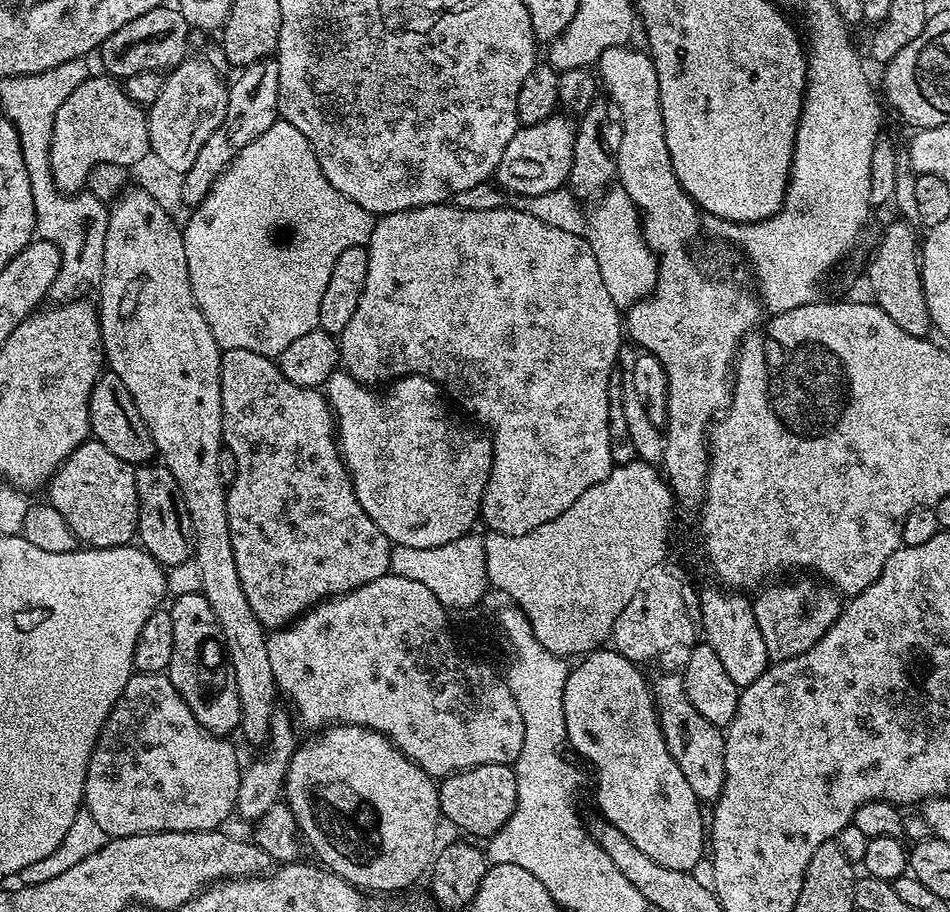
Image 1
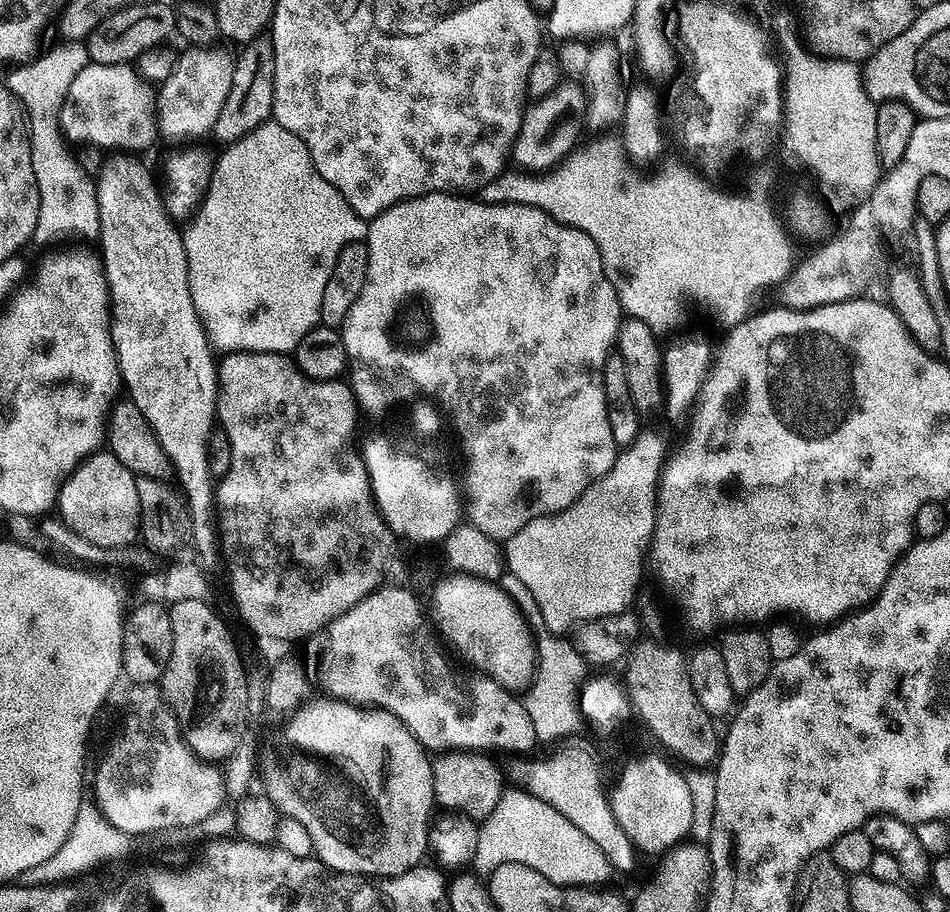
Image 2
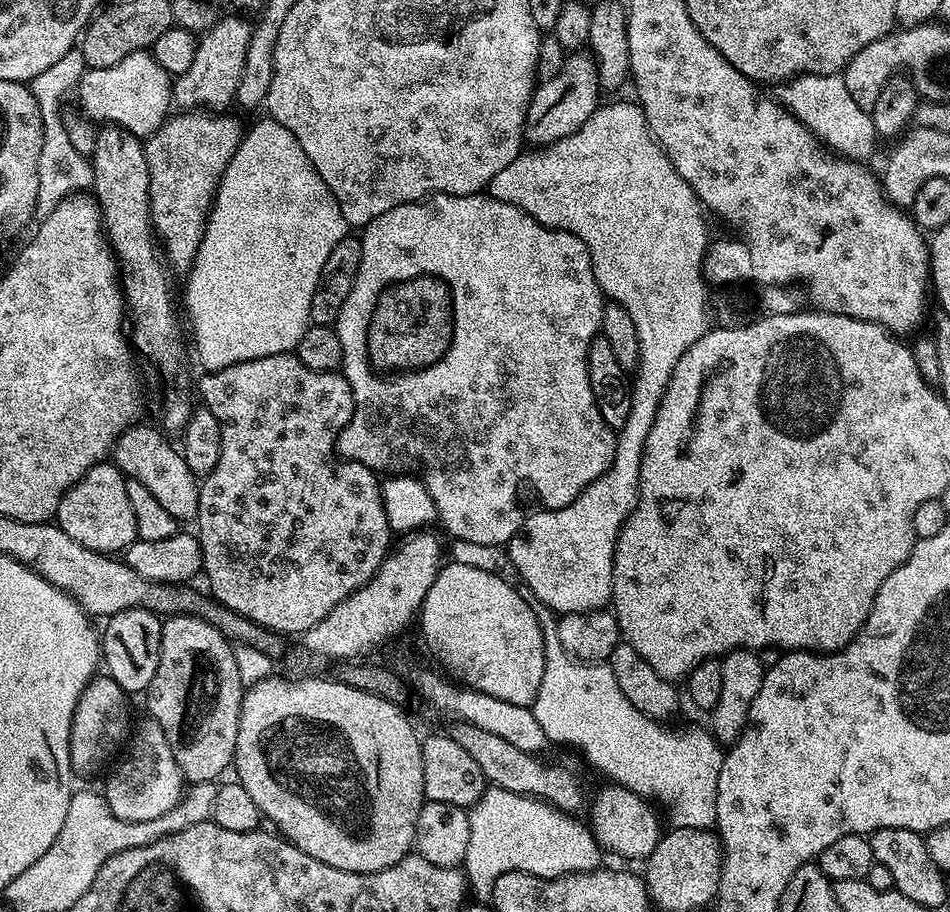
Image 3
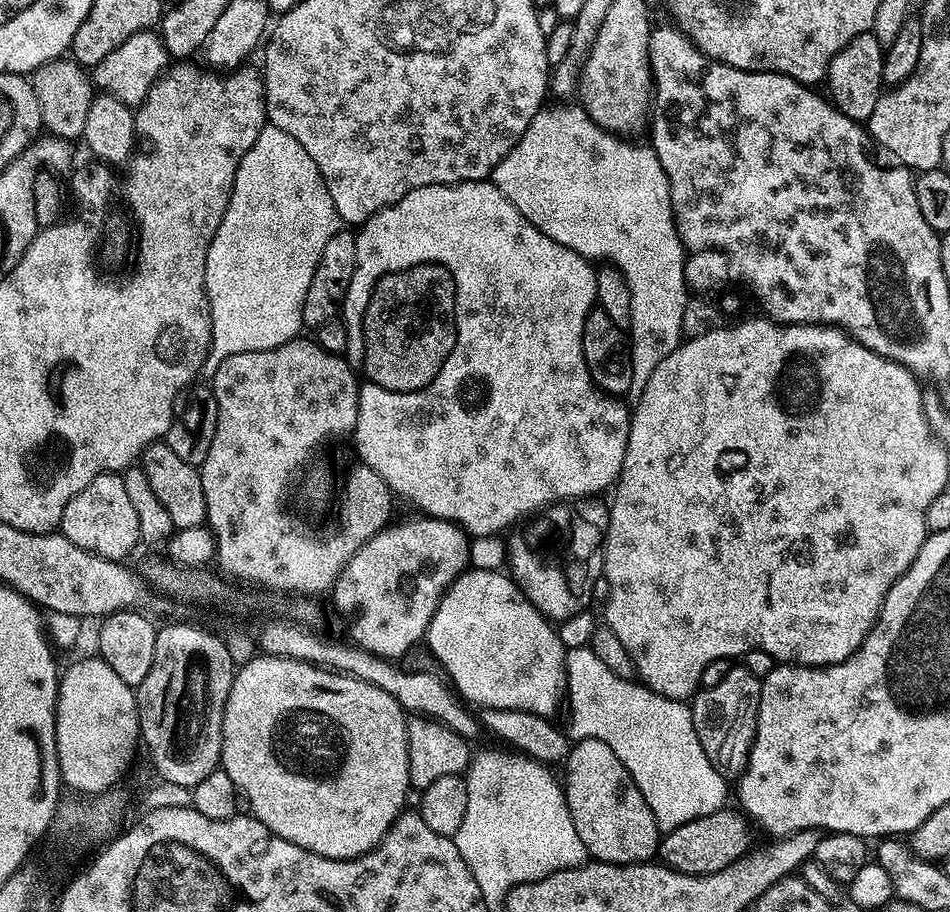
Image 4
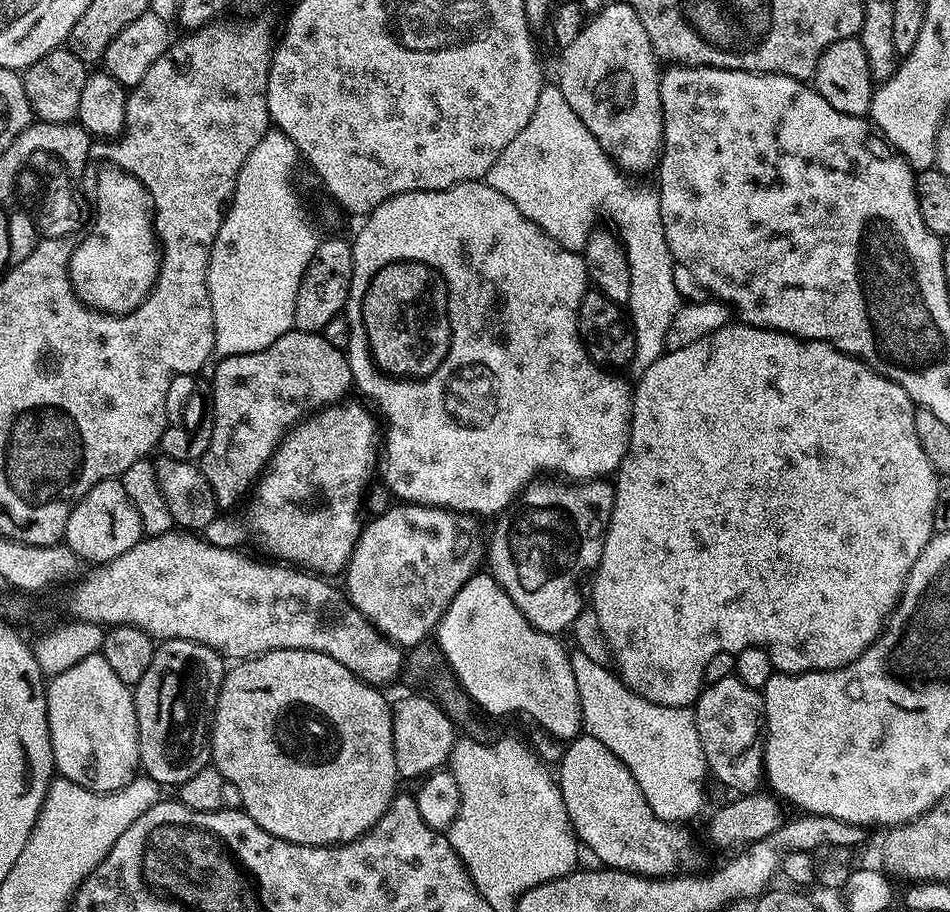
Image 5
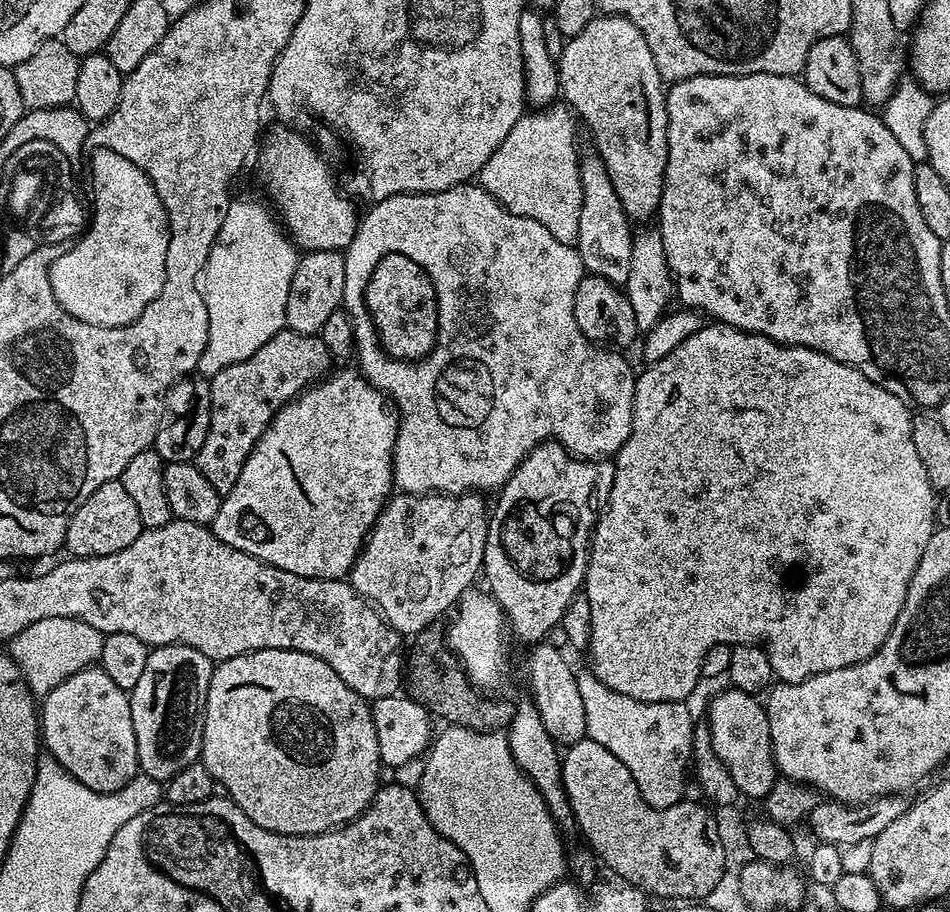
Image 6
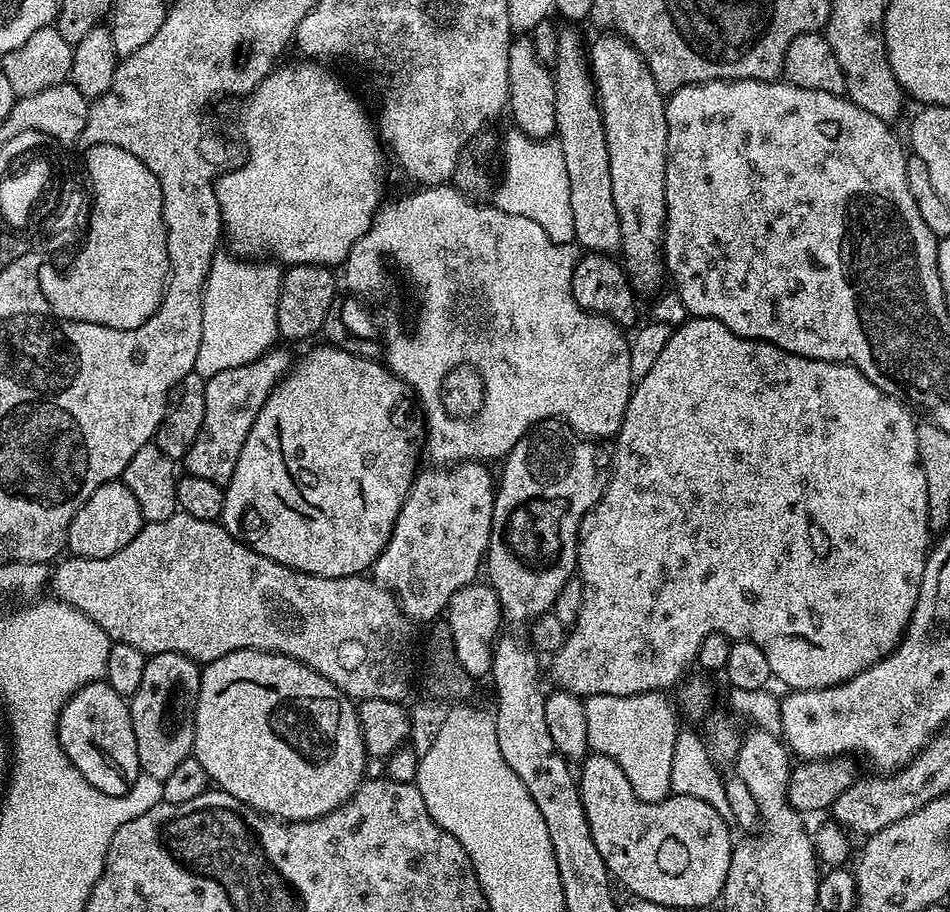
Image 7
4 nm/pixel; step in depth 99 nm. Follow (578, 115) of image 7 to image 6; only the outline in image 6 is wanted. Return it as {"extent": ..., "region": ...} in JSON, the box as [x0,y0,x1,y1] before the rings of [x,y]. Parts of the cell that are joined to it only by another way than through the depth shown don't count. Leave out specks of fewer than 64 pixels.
{"extent":[574,154,634,285],"region":[[[587,154],[580,157],[580,181],[582,182],[582,214],[578,214],[578,238],[574,245],[584,263],[585,273],[606,278],[612,284],[627,285],[630,274],[629,262],[632,260],[632,241],[634,228],[628,215],[622,210],[622,202],[618,202],[618,194],[614,194],[614,182],[610,182],[610,174],[599,154]]]}

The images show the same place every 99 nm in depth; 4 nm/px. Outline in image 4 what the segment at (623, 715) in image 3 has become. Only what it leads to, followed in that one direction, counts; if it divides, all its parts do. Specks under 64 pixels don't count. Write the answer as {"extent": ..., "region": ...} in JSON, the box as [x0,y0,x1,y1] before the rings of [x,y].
{"extent":[564,646,725,833],"region":[[[588,646],[571,649],[565,655],[564,683],[567,735],[573,741],[606,742],[618,754],[618,762],[634,778],[634,786],[646,798],[661,833],[673,832],[694,818],[725,807],[725,777],[710,766],[710,758],[706,758],[706,750],[694,734],[692,709],[685,701],[671,700],[643,683],[618,678]]]}

